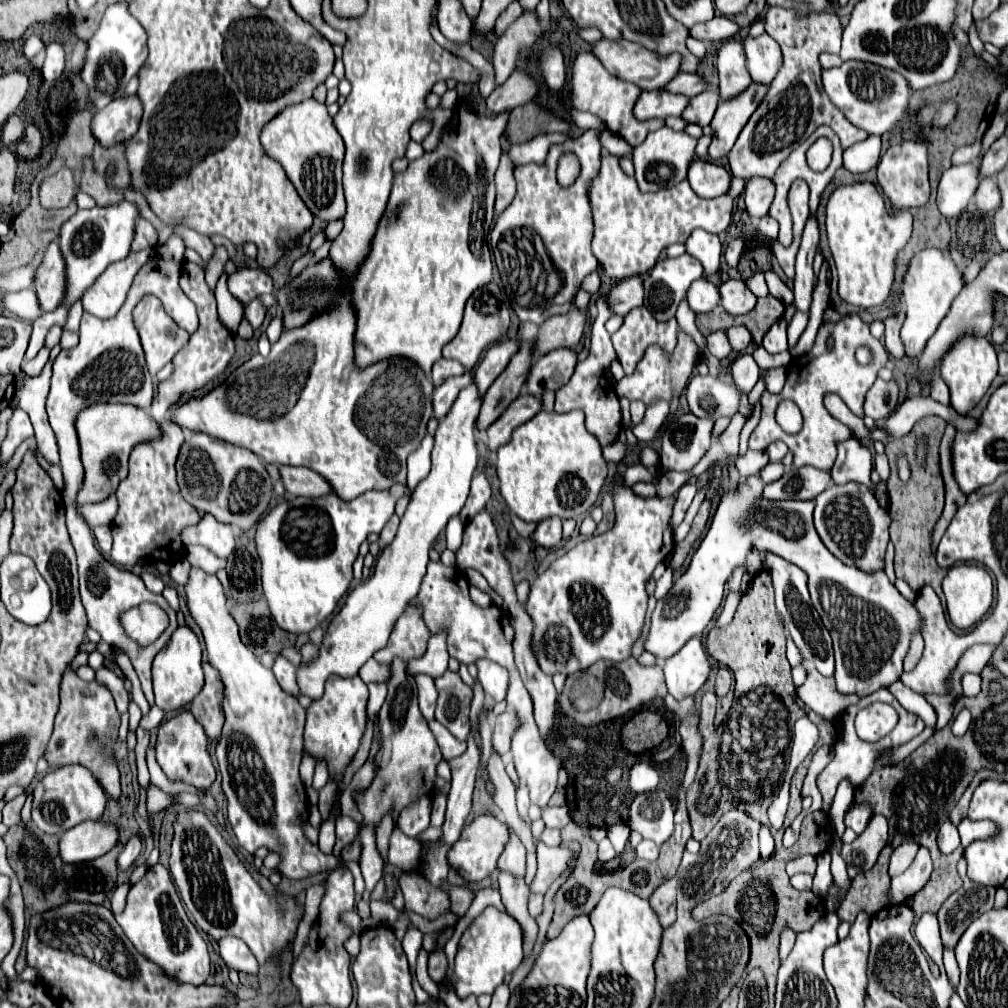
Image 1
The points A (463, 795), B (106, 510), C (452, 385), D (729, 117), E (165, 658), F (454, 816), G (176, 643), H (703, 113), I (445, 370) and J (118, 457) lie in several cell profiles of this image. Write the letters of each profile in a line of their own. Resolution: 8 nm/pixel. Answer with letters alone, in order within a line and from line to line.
A F
B
C
D
E G
H
I
J

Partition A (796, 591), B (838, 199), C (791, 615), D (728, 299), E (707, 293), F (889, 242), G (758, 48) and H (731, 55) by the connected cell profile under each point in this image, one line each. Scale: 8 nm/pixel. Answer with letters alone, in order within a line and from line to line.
A C
B F
D
E
G
H

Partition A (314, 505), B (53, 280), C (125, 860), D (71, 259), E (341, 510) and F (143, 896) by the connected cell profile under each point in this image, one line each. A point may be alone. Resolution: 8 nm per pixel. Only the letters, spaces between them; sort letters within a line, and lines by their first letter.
A E
B
C
D
F

